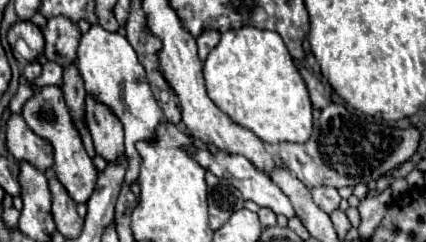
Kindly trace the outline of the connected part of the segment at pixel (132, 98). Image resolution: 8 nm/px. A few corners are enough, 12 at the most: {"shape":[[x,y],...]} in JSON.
{"shape":[[92,25],[78,45],[86,93],[124,125],[126,185],[136,141],[166,121],[144,67],[120,33]]}

